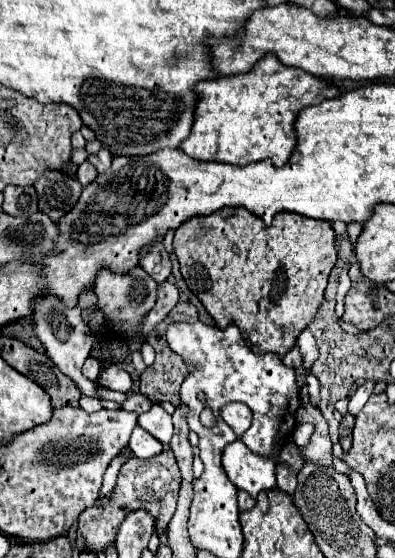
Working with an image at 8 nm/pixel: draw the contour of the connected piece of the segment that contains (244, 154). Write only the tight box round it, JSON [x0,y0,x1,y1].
[179,54,341,166]

